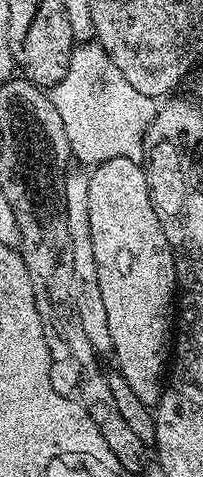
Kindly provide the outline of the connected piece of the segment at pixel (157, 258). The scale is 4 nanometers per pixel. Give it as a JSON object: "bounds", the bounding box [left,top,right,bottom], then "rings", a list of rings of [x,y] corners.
{"bounds":[88,158,178,406],"rings":[[[110,158],[106,162],[95,165],[91,169],[88,185],[90,186],[90,243],[94,245],[94,266],[98,266],[98,286],[102,289],[102,302],[106,306],[106,323],[110,326],[111,359],[116,359],[116,368],[124,379],[126,387],[140,404],[154,406],[160,401],[160,392],[164,389],[166,365],[170,360],[170,341],[174,336],[174,301],[178,296],[176,287],[176,263],[170,242],[166,242],[166,234],[162,230],[162,222],[158,222],[158,214],[154,214],[154,206],[150,202],[147,171],[137,161],[130,158]]]}

